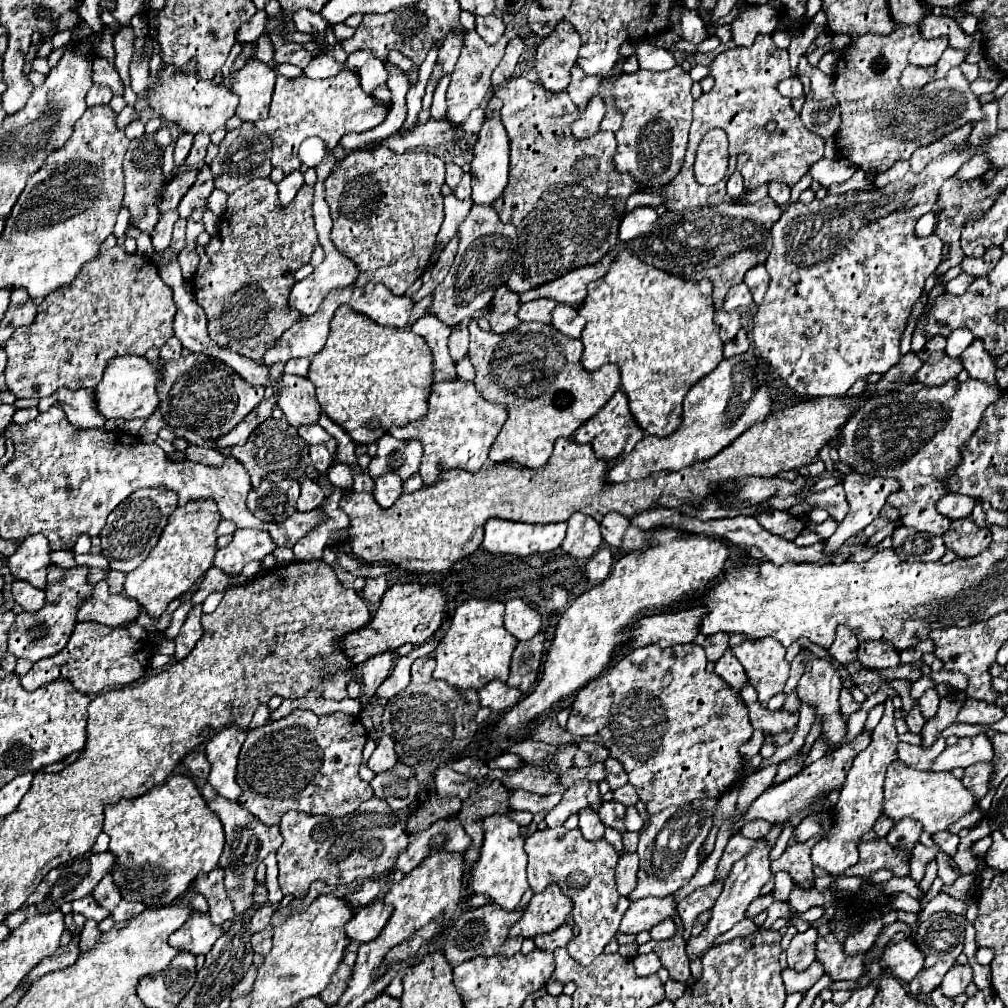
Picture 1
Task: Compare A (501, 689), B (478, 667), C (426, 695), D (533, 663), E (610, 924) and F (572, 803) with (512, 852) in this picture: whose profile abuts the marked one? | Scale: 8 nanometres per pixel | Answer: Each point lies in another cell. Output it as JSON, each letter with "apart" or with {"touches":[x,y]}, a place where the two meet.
{"A":"apart","B":"apart","C":"apart","D":"apart","E":{"touches":[527,862]},"F":"apart"}

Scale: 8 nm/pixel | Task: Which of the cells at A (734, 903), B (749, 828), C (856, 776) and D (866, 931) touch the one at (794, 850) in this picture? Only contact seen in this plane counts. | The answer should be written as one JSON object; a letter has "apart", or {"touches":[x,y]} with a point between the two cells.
{"A":{"touches":[770,868]},"B":"apart","C":{"touches":[811,850]},"D":"apart"}

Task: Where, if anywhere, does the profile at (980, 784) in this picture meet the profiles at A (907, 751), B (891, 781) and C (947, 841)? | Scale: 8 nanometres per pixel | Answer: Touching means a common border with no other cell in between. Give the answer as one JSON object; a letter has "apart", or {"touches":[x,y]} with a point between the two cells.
{"A":"apart","B":{"touches":[969,790]},"C":"apart"}

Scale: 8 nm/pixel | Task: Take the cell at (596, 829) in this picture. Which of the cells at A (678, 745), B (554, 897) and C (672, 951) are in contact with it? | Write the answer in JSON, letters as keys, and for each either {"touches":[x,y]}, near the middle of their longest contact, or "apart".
{"A":"apart","B":"apart","C":"apart"}

